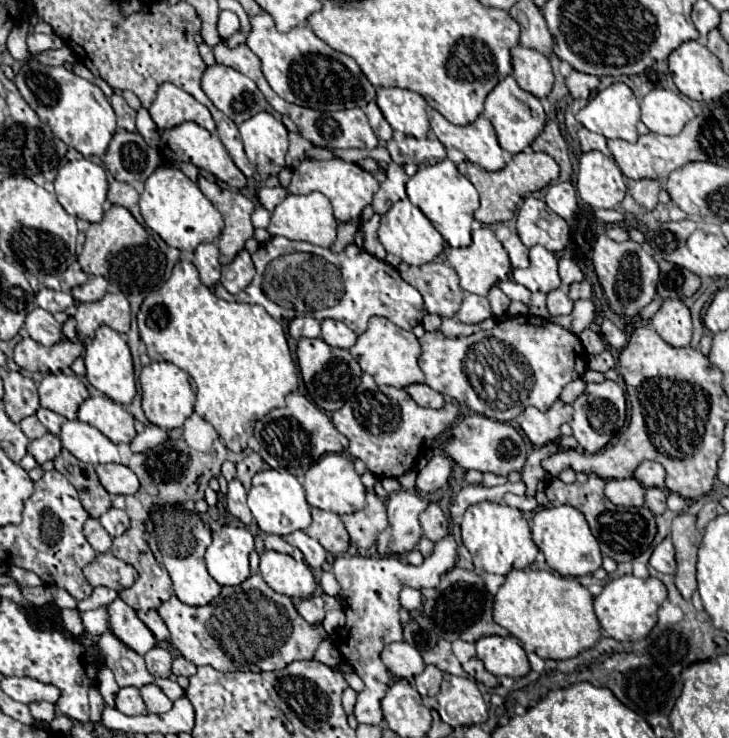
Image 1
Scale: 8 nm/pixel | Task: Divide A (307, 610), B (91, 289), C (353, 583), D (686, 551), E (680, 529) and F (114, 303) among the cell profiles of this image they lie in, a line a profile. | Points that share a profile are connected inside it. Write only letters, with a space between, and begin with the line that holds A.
A
B
C
D E
F

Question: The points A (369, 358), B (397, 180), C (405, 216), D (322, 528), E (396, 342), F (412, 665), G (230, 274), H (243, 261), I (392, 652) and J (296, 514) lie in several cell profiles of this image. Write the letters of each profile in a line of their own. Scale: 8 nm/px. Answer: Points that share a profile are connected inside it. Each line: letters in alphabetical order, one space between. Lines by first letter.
A E
B
C
D
F I
G H
J

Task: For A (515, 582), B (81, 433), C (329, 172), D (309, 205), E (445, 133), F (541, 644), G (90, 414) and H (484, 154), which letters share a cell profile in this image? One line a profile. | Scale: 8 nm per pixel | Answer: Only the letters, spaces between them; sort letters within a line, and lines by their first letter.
A F
B
C
D
E H
G

